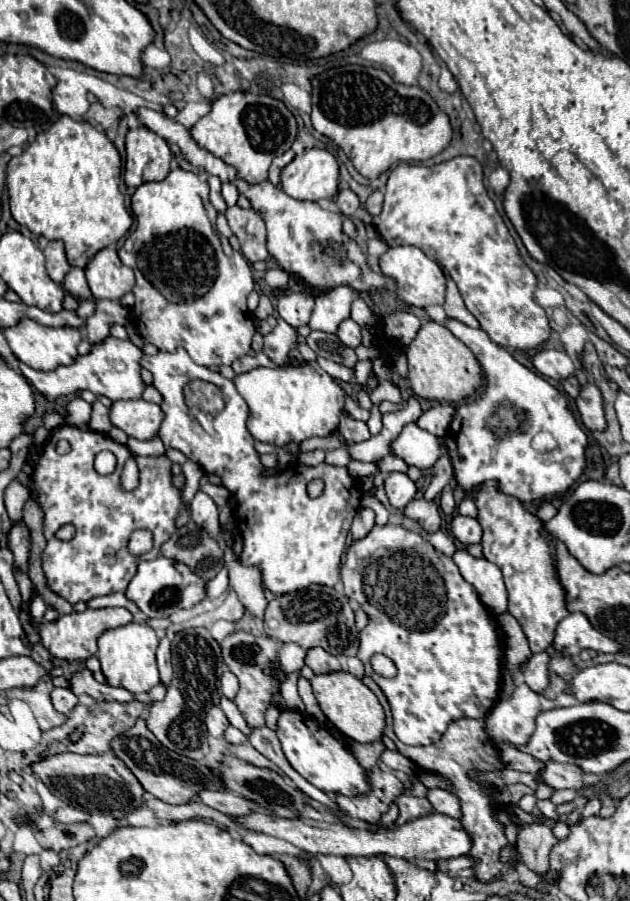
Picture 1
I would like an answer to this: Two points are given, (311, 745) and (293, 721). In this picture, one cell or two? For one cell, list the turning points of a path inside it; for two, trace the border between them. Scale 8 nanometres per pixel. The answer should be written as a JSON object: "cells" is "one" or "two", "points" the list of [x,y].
{"cells":"one","points":[[304,732]]}

